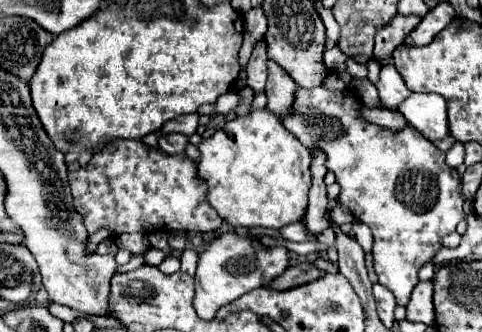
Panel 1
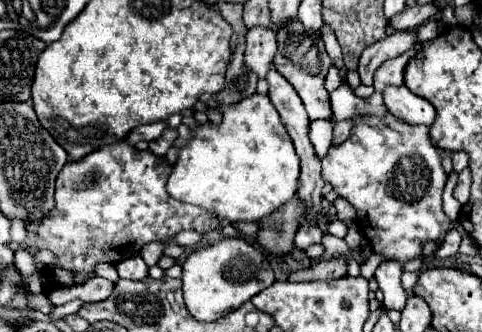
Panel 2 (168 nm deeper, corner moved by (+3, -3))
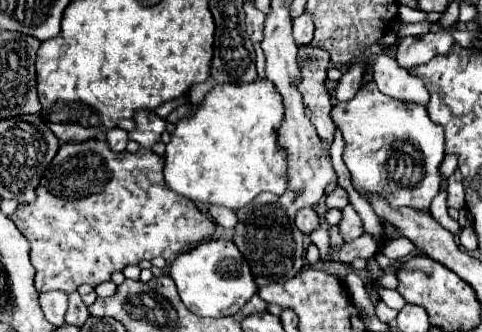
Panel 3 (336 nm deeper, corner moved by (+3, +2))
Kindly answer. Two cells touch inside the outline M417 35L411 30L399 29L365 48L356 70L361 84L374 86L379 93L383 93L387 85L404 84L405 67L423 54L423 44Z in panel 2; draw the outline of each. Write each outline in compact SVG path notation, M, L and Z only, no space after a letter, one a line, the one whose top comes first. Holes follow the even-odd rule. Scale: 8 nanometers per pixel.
M399 29L392 35L386 35L386 38L379 40L376 44L365 48L359 58L356 70L361 84L372 86L377 68L390 58L400 56L415 43L419 43L417 35L411 30Z
M415 43L400 56L390 58L381 64L374 74L374 84L372 84L375 87L374 90L383 93L387 85L401 86L404 84L405 67L408 67L408 63L412 59L419 58L421 54L423 54L423 44Z

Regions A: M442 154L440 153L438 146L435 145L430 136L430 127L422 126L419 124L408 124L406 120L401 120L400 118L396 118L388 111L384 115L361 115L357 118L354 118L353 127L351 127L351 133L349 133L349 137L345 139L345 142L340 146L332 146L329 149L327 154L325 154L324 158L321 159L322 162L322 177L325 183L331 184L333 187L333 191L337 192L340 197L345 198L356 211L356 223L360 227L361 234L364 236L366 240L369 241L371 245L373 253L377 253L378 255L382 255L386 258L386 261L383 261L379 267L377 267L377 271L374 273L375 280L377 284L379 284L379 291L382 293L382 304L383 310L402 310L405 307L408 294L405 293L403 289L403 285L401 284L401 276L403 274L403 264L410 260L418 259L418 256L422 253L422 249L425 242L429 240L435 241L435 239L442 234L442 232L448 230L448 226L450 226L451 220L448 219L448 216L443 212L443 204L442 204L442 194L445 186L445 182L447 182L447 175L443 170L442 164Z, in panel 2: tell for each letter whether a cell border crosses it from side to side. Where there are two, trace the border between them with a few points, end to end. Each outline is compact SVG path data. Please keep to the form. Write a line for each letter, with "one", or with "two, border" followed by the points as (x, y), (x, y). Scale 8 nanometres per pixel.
A: one

